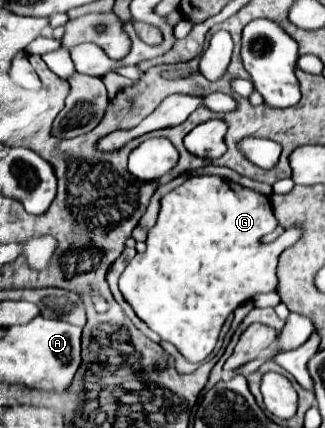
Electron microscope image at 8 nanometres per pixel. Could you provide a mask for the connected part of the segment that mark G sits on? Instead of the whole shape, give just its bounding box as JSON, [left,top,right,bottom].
[120,175,301,363]

